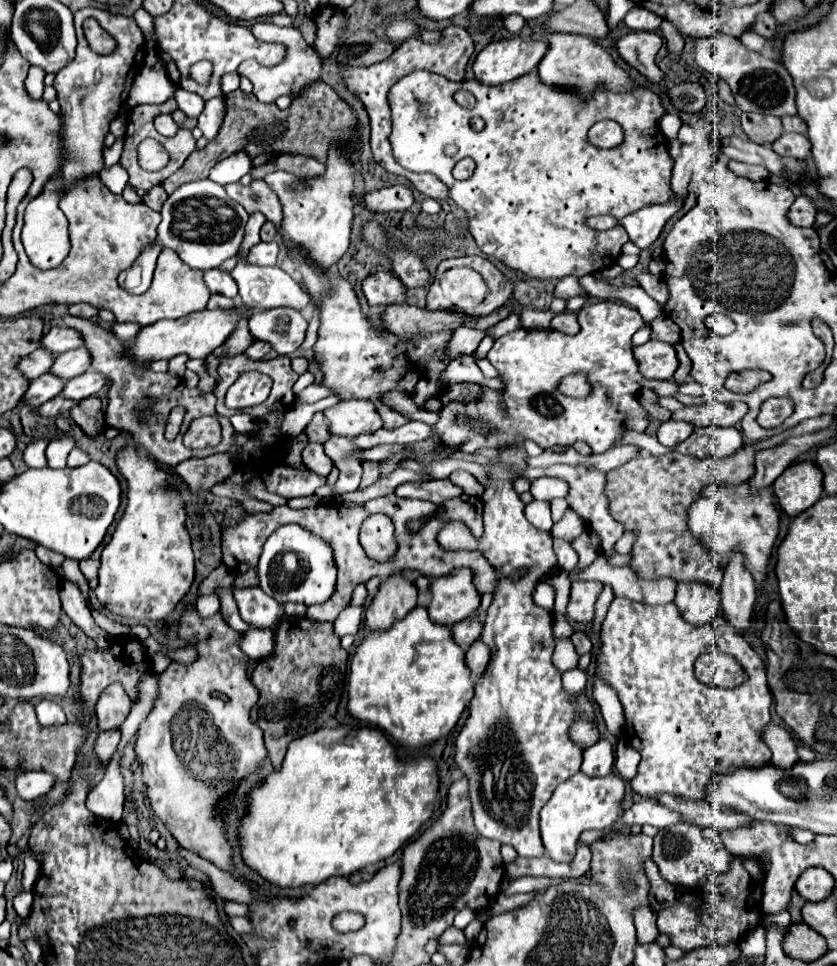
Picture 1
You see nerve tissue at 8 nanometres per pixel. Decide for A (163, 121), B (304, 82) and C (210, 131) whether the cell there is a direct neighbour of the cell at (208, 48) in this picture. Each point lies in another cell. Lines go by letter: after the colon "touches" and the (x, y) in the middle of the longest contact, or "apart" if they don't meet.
A: apart
B: touches (269, 42)
C: touches (214, 97)

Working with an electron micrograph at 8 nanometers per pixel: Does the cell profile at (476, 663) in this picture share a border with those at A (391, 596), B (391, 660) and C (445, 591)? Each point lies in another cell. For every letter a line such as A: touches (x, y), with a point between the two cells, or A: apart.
A: apart
B: touches (466, 666)
C: apart

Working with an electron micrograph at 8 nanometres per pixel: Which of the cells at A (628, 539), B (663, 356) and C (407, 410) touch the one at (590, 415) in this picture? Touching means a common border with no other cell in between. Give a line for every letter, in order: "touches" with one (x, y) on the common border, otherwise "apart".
A: apart
B: touches (642, 372)
C: touches (436, 420)

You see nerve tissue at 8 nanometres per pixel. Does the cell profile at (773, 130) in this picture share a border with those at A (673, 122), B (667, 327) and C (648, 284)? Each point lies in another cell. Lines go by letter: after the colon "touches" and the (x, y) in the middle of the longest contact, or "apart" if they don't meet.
A: apart
B: apart
C: apart

